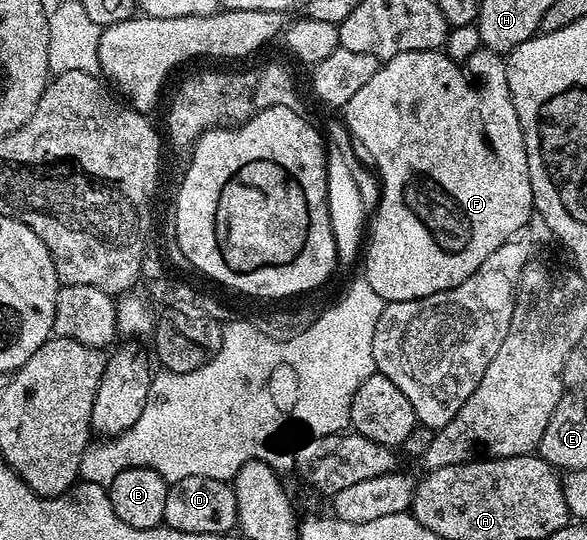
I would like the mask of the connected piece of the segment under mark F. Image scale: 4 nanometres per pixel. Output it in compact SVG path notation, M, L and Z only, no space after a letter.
M481 47L473 53L468 60L459 63L451 60L443 50L434 52L406 52L397 54L392 60L380 63L377 74L349 98L349 102L341 109L343 123L350 132L351 139L362 151L367 151L366 159L373 165L381 186L380 202L373 213L373 219L369 224L369 239L365 244L365 255L361 265L365 271L365 279L373 290L384 302L392 300L420 300L429 294L437 294L441 290L449 290L465 278L469 278L509 238L509 234L517 234L517 230L528 227L533 220L535 212L535 199L533 198L533 186L529 178L529 162L525 154L525 142L521 122L517 118L517 110L513 106L513 98L509 94L509 78L507 77L507 61L498 52L490 52L488 48Z

